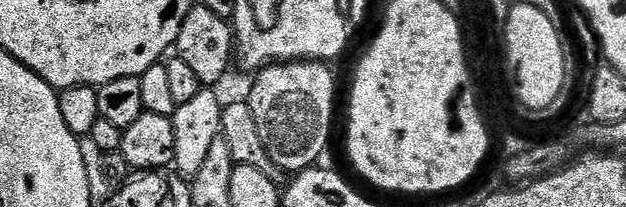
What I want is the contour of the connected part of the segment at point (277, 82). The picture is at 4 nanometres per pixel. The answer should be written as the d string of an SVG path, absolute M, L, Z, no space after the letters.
M285 61L268 65L254 74L255 82L249 96L253 123L257 123L257 135L261 135L269 159L273 159L284 174L294 175L302 169L312 168L331 141L331 116L335 113L335 77L331 68L330 64L321 61Z

